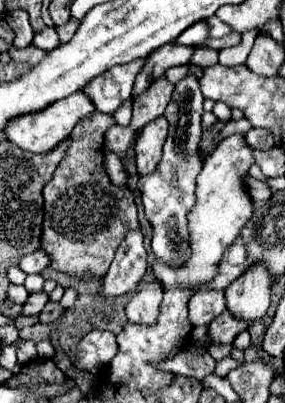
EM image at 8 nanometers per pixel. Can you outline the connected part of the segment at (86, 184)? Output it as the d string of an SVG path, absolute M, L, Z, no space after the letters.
M93 113L75 125L71 131L71 145L59 161L53 179L45 185L43 197L43 233L41 251L51 257L49 267L61 273L91 271L101 279L121 241L129 231L139 229L137 207L129 189L115 187L105 171L103 133L115 125L115 119L105 113Z

